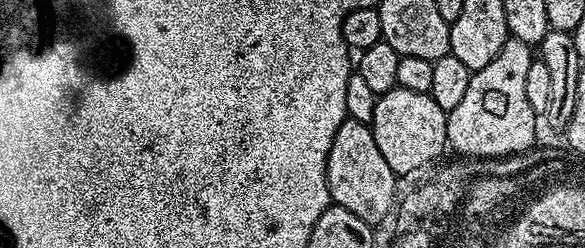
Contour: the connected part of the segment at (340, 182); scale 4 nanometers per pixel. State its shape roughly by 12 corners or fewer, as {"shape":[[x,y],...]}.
{"shape":[[345,118],[326,162],[332,204],[376,226],[398,177],[367,124]]}

